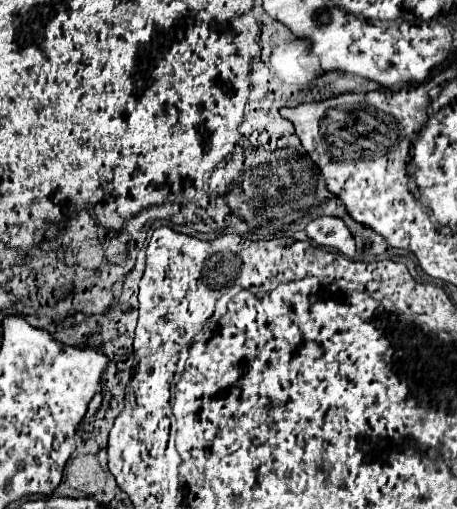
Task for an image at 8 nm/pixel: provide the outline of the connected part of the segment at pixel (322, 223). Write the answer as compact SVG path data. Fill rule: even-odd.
M318 217L306 227L306 235L324 247L334 247L346 257L354 257L354 237L338 217Z

